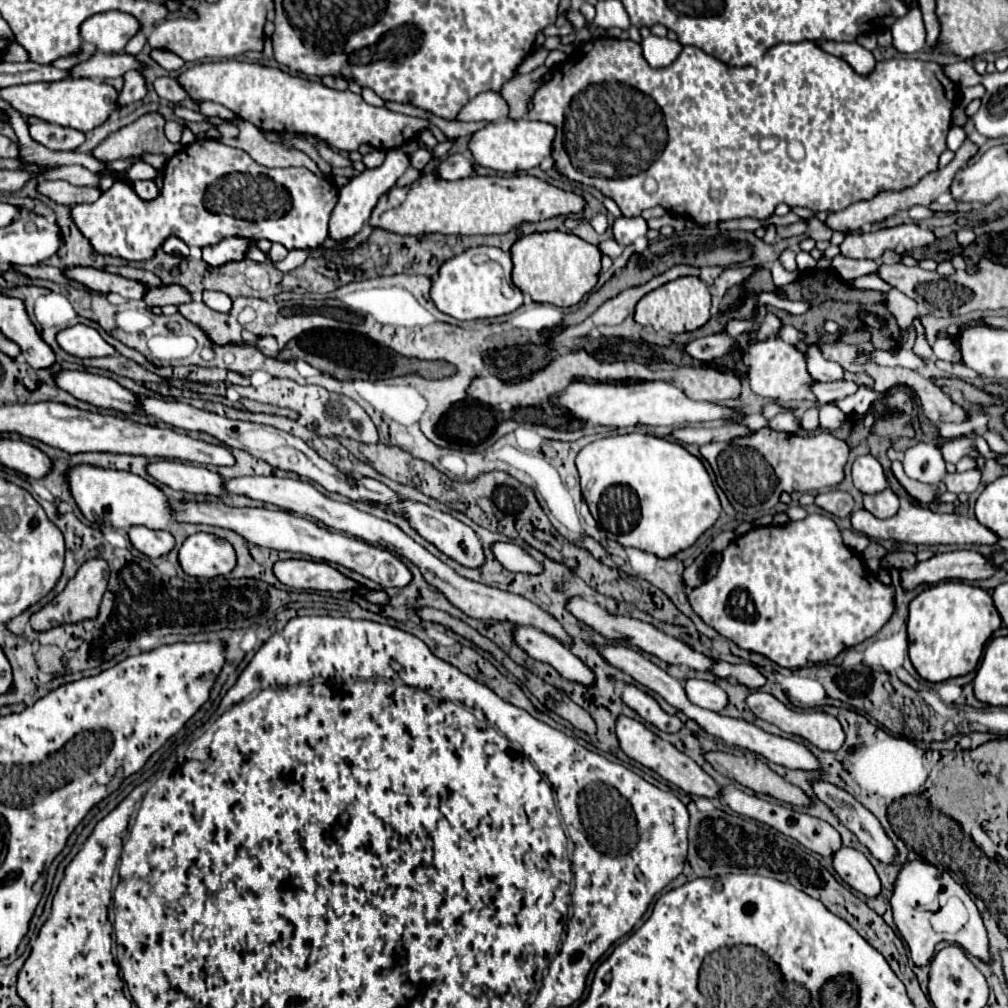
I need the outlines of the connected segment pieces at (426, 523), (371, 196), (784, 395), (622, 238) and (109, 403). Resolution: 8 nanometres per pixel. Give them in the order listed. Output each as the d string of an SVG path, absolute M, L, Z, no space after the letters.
M411 502L407 504L407 512L399 512L399 508L389 508L401 516L405 516L411 526L425 538L429 540L433 546L437 546L443 554L447 554L449 558L453 558L455 562L467 566L467 568L479 568L479 564L483 564L483 548L481 548L481 542L477 538L477 534L465 526L463 522L455 520L451 514L447 512L441 512L441 510L433 510L421 502Z
M395 150L395 152L387 152L387 158L379 168L373 168L373 170L361 172L359 176L353 176L339 190L339 204L335 206L335 212L331 214L331 238L343 240L343 238L357 234L363 228L363 224L369 220L369 216L371 216L373 208L377 206L379 198L395 186L397 178L407 170L407 166L409 166L407 154L401 152L401 150Z
M769 340L767 344L763 344L763 342L753 344L753 346L751 346L751 350L745 352L743 360L749 366L749 376L747 378L749 378L751 390L755 394L765 396L769 400L779 400L779 402L787 402L787 400L817 402L817 398L811 390L815 380L807 372L807 356L803 352L799 352L791 344L775 344L775 340Z
M641 216L639 218L619 218L613 222L611 230L613 230L613 238L617 244L631 246L635 244L637 238L647 234L647 222Z
M61 370L53 378L61 390L93 406L125 414L135 412L135 408L131 408L131 404L135 404L135 394L117 384L113 378L91 374L87 370Z

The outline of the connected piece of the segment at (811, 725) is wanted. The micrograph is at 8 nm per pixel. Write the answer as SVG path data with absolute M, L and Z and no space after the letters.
M751 692L749 698L747 698L747 706L751 708L751 712L771 724L775 724L777 728L781 728L783 732L789 732L789 734L797 734L801 738L805 738L807 742L815 744L819 750L829 750L829 752L837 752L843 742L845 742L845 732L839 724L839 720L835 716L829 716L825 712L795 712L791 708L787 708L783 702L779 702L773 694L767 694L767 692Z

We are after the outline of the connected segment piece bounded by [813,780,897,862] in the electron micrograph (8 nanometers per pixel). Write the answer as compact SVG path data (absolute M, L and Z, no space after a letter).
M825 780L815 782L813 790L817 798L823 800L835 812L835 816L859 838L861 844L871 850L871 854L879 862L891 862L895 858L897 850L881 828L879 820L867 808L863 808L851 794Z

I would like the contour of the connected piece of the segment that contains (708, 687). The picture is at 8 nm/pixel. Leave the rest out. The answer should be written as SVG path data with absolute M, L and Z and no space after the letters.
M687 678L685 684L685 694L687 698L695 704L695 706L701 706L701 708L707 708L707 710L713 710L713 712L719 712L725 708L727 704L727 694L725 690L721 690L717 684L713 682L707 682L707 680L697 680L697 678Z

